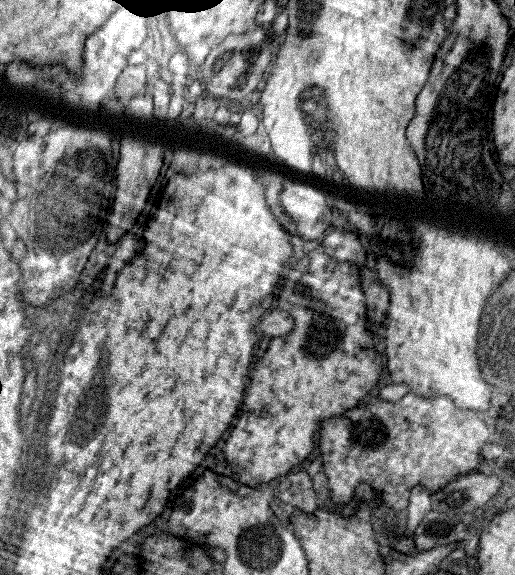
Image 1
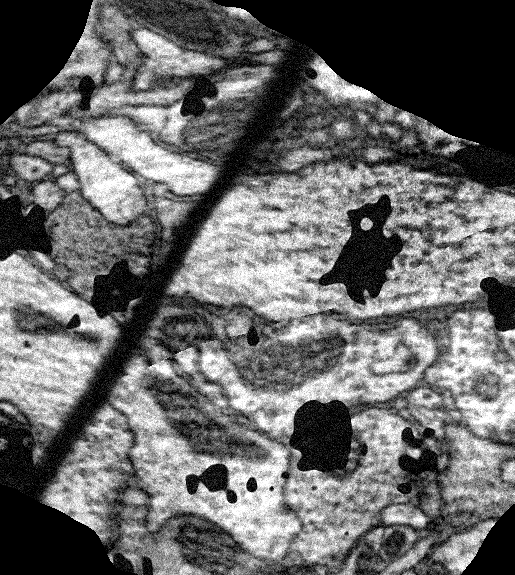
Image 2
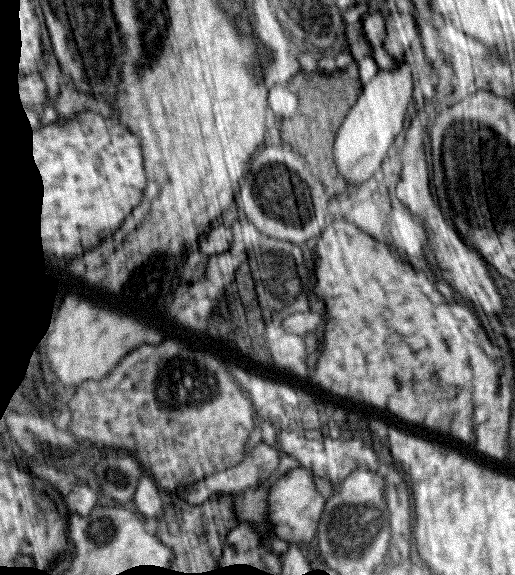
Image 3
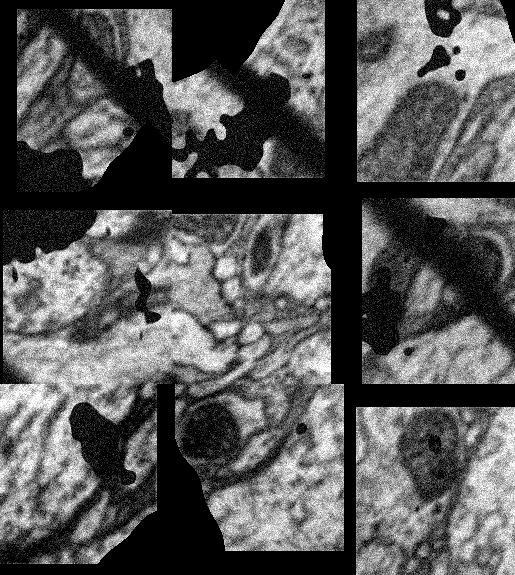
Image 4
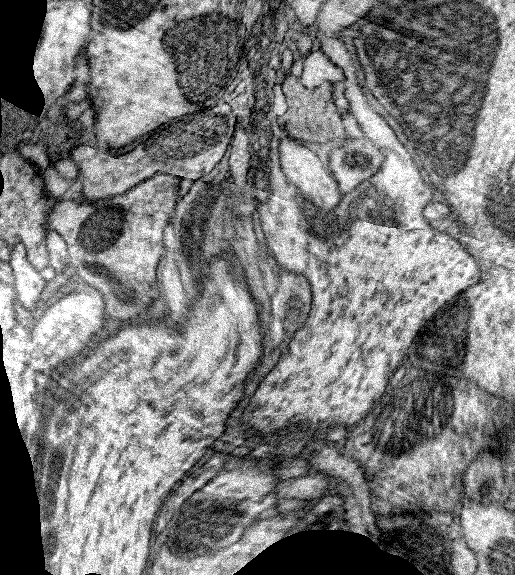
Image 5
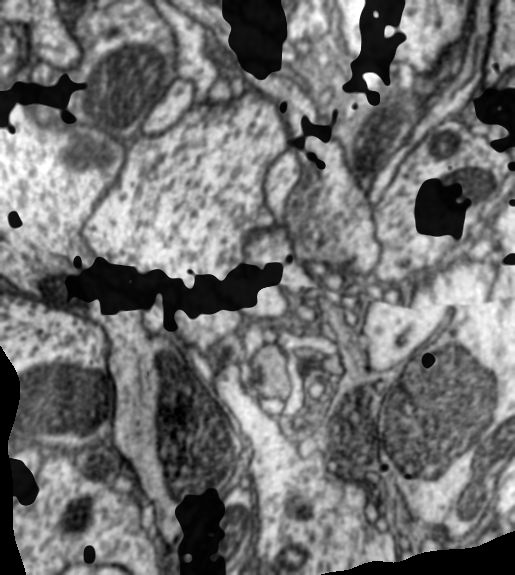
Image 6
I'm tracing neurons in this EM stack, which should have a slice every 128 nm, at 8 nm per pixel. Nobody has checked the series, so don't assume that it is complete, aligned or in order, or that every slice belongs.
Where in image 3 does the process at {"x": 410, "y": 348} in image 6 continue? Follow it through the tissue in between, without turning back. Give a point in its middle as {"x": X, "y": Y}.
{"x": 486, "y": 170}

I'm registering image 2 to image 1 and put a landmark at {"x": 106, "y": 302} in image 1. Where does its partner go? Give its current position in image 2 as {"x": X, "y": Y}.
{"x": 274, "y": 169}

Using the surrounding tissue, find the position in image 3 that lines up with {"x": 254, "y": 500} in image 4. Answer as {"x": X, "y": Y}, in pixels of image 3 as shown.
{"x": 432, "y": 522}

